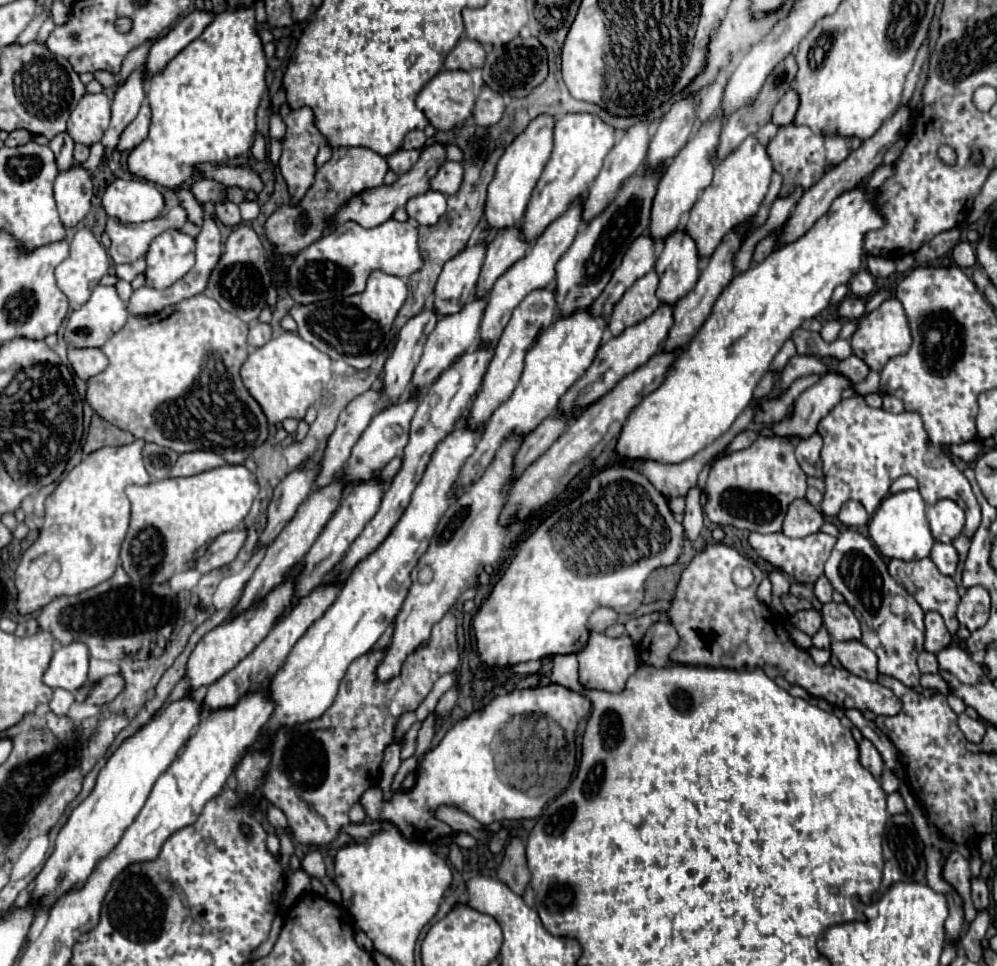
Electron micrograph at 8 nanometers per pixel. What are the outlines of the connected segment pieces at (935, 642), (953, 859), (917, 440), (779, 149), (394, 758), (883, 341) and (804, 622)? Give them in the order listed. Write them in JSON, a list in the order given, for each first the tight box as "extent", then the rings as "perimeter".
[{"extent":[925,613,951,653],"perimeter":[[[927,613],[925,615],[925,651],[939,653],[945,649],[951,641],[951,635],[943,623],[943,617],[939,613]]]},{"extent":[941,851,977,923],"perimeter":[[[953,851],[947,857],[941,875],[961,895],[963,909],[965,909],[965,921],[971,923],[973,917],[977,915],[977,911],[975,911],[973,901],[971,901],[971,871],[969,871],[969,861],[961,853]]]},{"extent":[817,397,981,537],"perimeter":[[[853,397],[839,401],[831,413],[819,421],[817,431],[823,437],[821,461],[825,497],[821,501],[821,511],[827,517],[837,515],[839,507],[849,499],[861,501],[871,515],[889,493],[891,481],[901,475],[913,475],[919,481],[919,491],[927,503],[935,503],[937,497],[949,497],[961,505],[967,515],[965,535],[973,537],[981,523],[981,509],[971,485],[941,447],[927,445],[927,433],[917,413],[903,411],[895,415],[869,407],[863,397]]]},{"extent":[767,125,849,197],"perimeter":[[[783,125],[779,127],[777,135],[769,141],[767,153],[769,159],[773,161],[773,169],[783,177],[779,197],[789,197],[795,191],[795,187],[801,187],[803,191],[813,187],[823,177],[829,165],[837,165],[849,155],[849,149],[847,149],[847,139],[843,137],[821,137],[815,135],[809,127]]]},{"extent":[379,739,403,799],"perimeter":[[[403,739],[401,741],[393,741],[387,749],[385,749],[385,757],[383,757],[383,763],[381,763],[381,779],[379,779],[379,785],[385,793],[385,799],[391,799],[391,781],[393,781],[393,775],[397,773],[399,769],[399,763],[401,763],[401,747],[403,747]]]},{"extent":[851,297,911,371],"perimeter":[[[893,297],[883,301],[875,311],[871,311],[867,317],[863,317],[859,321],[857,331],[851,337],[851,349],[853,353],[863,359],[869,369],[873,371],[881,371],[885,367],[885,363],[901,353],[907,353],[911,345],[911,331],[909,331],[909,323],[903,311],[903,305]]]},{"extent":[791,609,821,635],"perimeter":[[[815,609],[799,611],[791,617],[791,623],[793,623],[793,627],[797,627],[799,631],[803,631],[807,635],[815,635],[821,627],[821,615]]]}]

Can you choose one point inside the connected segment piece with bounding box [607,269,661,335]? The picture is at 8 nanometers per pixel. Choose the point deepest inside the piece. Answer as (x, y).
(639, 301)

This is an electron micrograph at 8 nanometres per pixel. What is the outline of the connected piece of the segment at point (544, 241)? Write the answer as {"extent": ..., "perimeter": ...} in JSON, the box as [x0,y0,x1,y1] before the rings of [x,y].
{"extent":[481,199,583,345],"perimeter":[[[579,199],[577,203],[573,203],[557,221],[553,221],[545,233],[529,247],[529,253],[525,253],[523,259],[519,259],[513,267],[509,267],[505,271],[505,275],[501,275],[491,293],[487,295],[489,297],[489,305],[485,307],[485,317],[481,317],[481,343],[491,343],[495,345],[505,329],[505,325],[509,323],[511,319],[511,313],[513,309],[535,289],[545,289],[545,287],[551,287],[553,285],[553,279],[555,279],[555,263],[561,259],[561,255],[569,249],[569,245],[573,243],[575,235],[577,235],[577,229],[581,225],[581,211],[583,211],[583,201]]]}

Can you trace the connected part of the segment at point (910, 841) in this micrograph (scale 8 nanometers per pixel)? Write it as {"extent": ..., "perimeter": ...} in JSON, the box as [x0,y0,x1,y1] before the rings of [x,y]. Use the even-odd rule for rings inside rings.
{"extent":[883,815,925,887],"perimeter":[[[891,815],[883,835],[883,885],[889,887],[897,881],[925,883],[923,843],[915,831],[909,815]]]}

